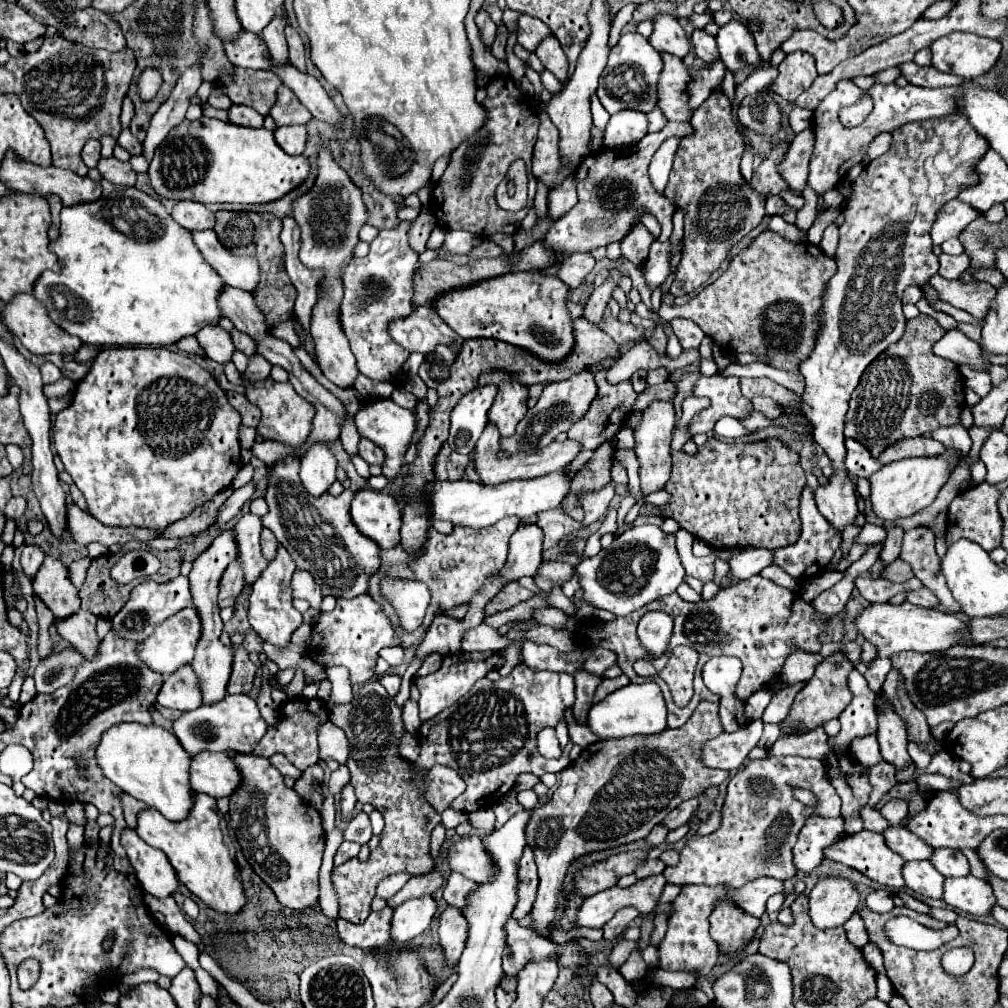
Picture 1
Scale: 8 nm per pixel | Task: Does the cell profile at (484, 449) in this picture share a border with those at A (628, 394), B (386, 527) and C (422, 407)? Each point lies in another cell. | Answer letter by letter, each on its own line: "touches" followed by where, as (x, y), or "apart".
A: touches (577, 441)
B: apart
C: apart

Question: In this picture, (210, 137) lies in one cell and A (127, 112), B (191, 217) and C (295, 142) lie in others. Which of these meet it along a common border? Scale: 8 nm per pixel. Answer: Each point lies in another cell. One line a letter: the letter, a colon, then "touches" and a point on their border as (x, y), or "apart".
A: apart
B: touches (193, 200)
C: touches (283, 149)

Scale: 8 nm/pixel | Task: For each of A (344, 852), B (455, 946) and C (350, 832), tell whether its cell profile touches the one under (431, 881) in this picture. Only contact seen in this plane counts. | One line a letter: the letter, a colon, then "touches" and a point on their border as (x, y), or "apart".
A: apart
B: apart
C: apart

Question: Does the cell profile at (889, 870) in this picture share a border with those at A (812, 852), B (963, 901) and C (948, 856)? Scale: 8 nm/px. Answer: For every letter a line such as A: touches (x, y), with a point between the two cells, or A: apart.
A: touches (830, 844)
B: apart
C: apart

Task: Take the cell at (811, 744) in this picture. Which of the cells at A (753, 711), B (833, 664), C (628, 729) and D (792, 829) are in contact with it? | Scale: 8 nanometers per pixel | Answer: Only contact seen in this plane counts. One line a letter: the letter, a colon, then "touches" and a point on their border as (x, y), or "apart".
A: apart
B: touches (803, 732)
C: apart
D: touches (796, 755)

